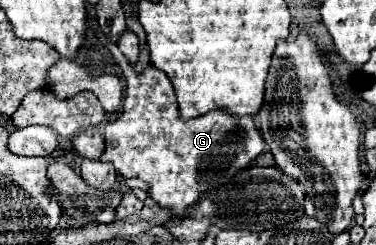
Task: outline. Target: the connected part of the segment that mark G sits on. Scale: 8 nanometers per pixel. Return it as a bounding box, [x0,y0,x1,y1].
[89,20,263,217]

